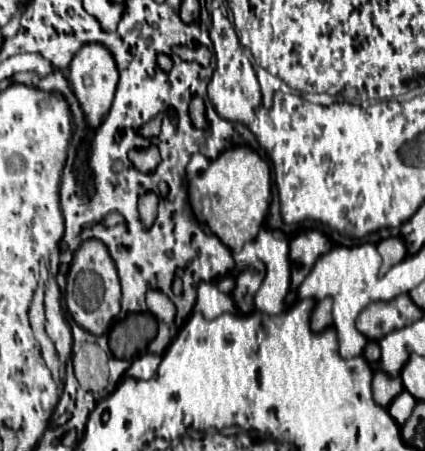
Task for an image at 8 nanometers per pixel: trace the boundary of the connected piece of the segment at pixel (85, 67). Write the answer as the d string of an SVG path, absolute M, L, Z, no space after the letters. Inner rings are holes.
M89 43L89 45L83 45L71 65L69 65L69 71L67 71L67 81L71 83L71 91L73 95L77 97L77 101L81 103L81 109L85 113L85 121L87 121L87 129L89 131L95 131L103 119L107 117L109 109L111 109L111 103L113 103L113 95L115 95L115 87L117 87L117 81L119 81L119 71L115 67L115 61L111 59L111 53L107 51L107 47L99 45L99 43ZM87 77L91 81L91 85L87 87Z

